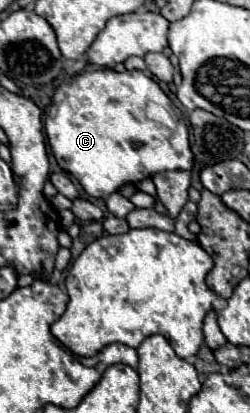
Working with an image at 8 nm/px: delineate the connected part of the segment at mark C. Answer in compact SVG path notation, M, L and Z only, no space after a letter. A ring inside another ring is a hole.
M113 69L86 70L86 73L80 73L80 75L74 75L74 77L70 77L70 79L66 79L66 81L56 89L56 93L54 93L54 97L52 97L52 103L50 103L50 105L46 107L46 111L44 111L44 133L46 133L46 139L48 139L50 151L52 151L54 157L56 157L56 163L58 163L64 171L68 171L72 177L76 177L78 183L84 187L84 191L86 191L92 199L106 199L108 195L116 193L122 185L130 185L130 183L136 185L136 183L140 183L142 179L148 179L148 177L152 177L152 175L156 175L156 173L160 173L160 171L168 171L168 169L190 169L190 167L192 167L192 151L190 151L190 145L188 145L188 133L174 131L174 129L170 129L170 127L164 127L164 125L148 119L146 109L148 109L150 103L162 105L164 109L168 109L168 113L170 113L172 117L178 117L178 119L180 119L180 115L182 115L182 113L172 105L170 97L158 87L158 83L156 83L152 77L144 75L140 70L126 70L122 71L122 73L118 73L118 71Z

